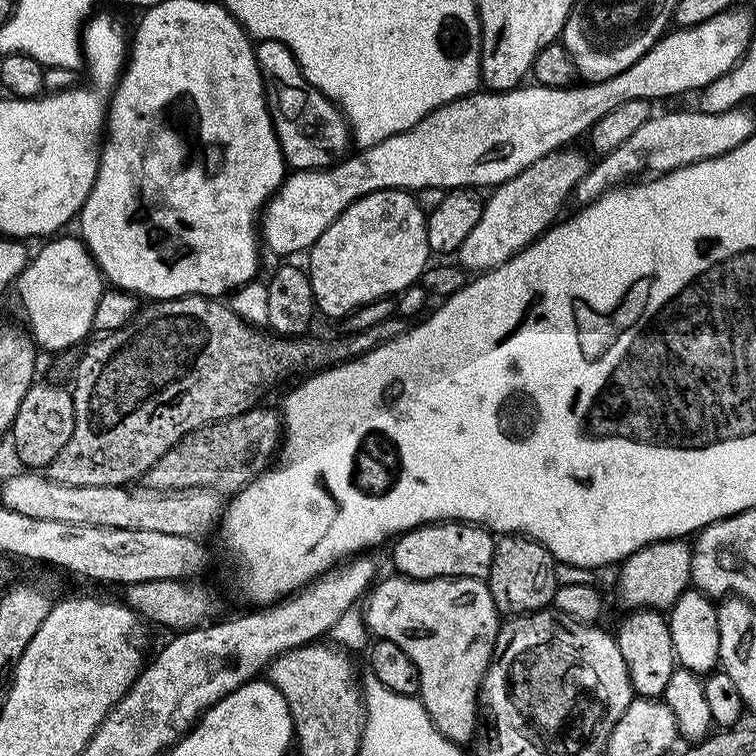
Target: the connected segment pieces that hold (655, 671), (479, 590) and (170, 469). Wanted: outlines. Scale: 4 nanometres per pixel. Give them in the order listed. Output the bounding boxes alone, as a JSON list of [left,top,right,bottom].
[[614,608,678,698],[362,574,502,746],[143,406,282,496]]

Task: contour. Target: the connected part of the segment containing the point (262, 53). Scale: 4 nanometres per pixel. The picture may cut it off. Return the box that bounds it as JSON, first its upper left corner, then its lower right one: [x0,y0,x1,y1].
[255,40,350,169]

